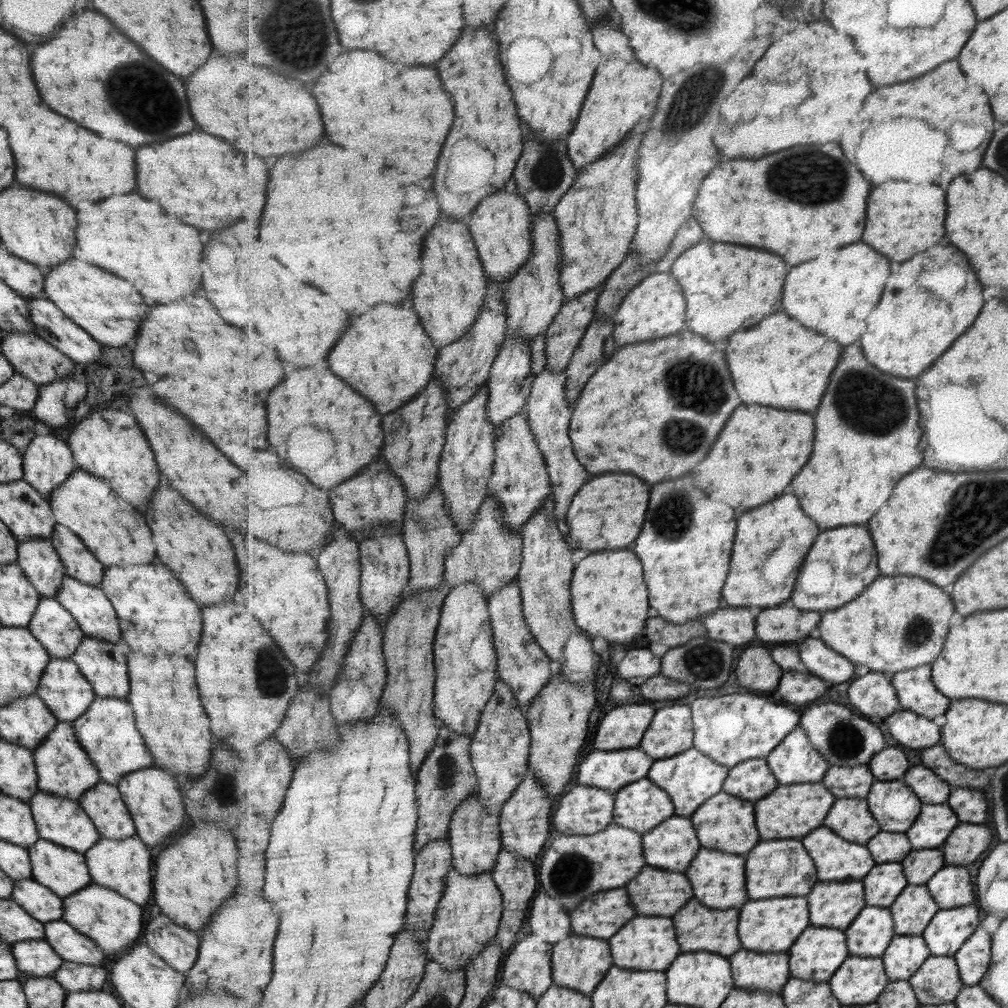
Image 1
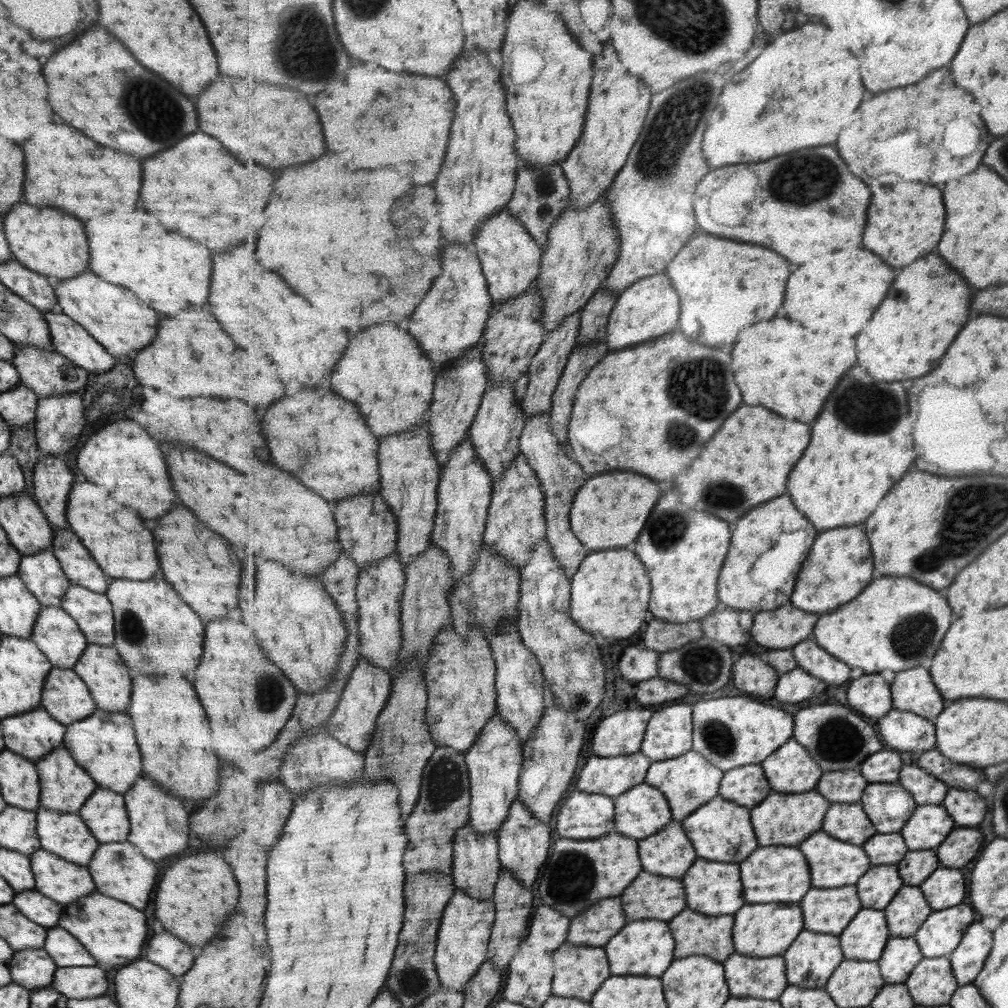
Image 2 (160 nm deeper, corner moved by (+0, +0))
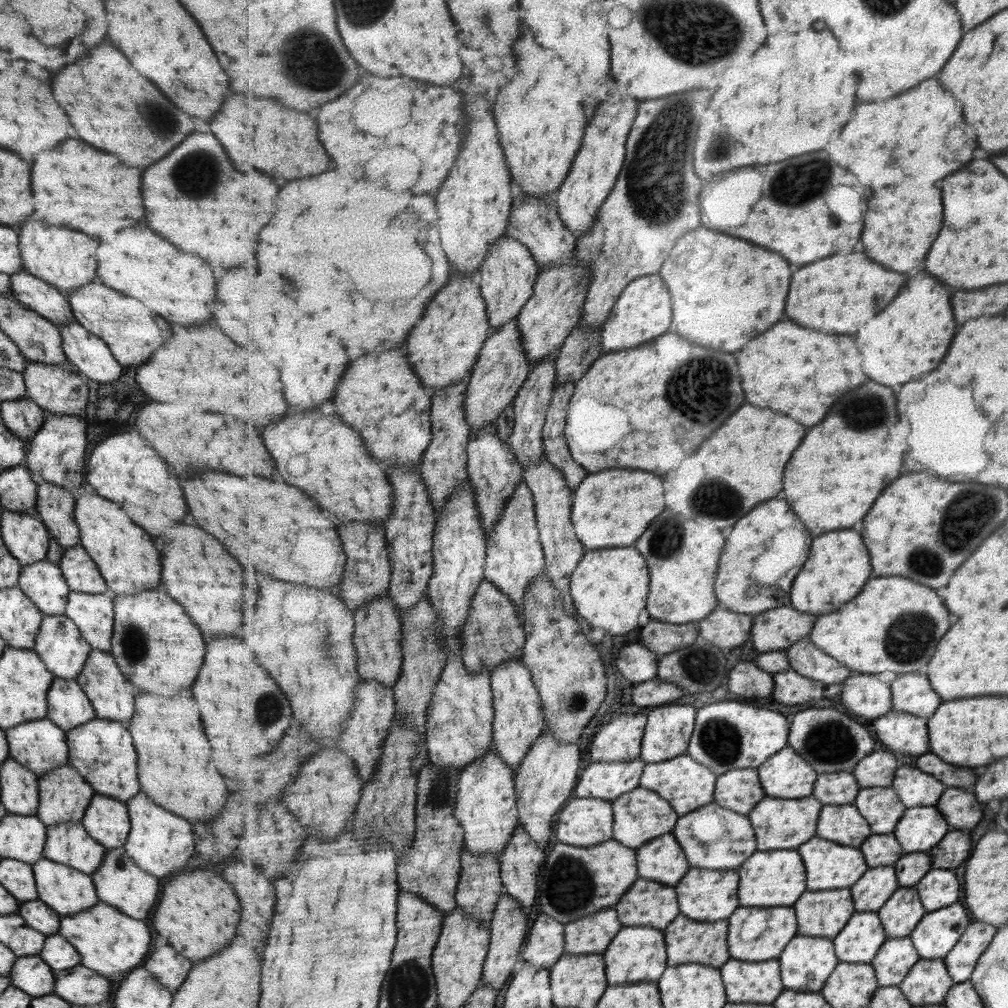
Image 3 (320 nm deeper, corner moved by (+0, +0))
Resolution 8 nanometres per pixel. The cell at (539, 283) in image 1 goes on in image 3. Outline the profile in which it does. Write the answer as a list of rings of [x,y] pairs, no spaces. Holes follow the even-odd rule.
[[[518,318],[509,324],[491,331],[491,335],[483,345],[478,363],[471,372],[469,389],[467,390],[466,419],[471,426],[470,441],[478,436],[490,422],[495,422],[509,406],[513,406],[515,398],[526,384],[532,365],[524,348],[522,332],[519,330]]]

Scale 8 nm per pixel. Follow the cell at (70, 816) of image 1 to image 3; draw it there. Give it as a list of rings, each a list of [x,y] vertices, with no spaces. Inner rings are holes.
[[[60,822],[46,827],[42,858],[93,875],[106,850],[87,836],[81,823]]]

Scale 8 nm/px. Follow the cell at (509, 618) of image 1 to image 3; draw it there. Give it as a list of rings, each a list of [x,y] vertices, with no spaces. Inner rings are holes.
[[[508,660],[492,671],[494,691],[494,748],[502,759],[516,770],[529,754],[535,741],[547,730],[542,696],[534,681],[533,672],[523,660]]]

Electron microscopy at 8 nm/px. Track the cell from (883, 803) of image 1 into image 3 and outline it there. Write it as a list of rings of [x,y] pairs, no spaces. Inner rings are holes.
[[[892,786],[861,788],[854,805],[866,817],[874,834],[884,835],[895,832],[908,809]]]

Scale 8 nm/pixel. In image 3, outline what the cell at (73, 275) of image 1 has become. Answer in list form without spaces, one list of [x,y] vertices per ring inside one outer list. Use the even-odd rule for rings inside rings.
[[[96,280],[67,292],[64,296],[70,304],[74,321],[101,339],[121,366],[145,364],[149,360],[149,354],[163,346],[163,340],[171,336],[169,324],[163,318],[153,318],[153,312],[143,304],[105,288]]]

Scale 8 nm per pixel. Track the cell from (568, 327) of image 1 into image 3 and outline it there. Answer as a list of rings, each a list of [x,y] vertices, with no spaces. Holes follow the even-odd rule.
[[[554,352],[546,356],[537,367],[532,367],[526,384],[523,384],[513,404],[514,427],[512,435],[508,437],[508,444],[514,449],[524,470],[525,466],[532,466],[545,457],[543,430],[557,384],[557,358],[558,352]]]

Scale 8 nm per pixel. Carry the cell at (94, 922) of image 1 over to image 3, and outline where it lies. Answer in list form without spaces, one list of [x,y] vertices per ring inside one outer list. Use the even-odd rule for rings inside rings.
[[[101,901],[83,912],[60,918],[57,934],[63,936],[75,948],[81,958],[81,966],[105,978],[111,978],[111,974],[115,972],[123,976],[131,969],[139,967],[151,942],[149,928],[143,922],[131,920]]]

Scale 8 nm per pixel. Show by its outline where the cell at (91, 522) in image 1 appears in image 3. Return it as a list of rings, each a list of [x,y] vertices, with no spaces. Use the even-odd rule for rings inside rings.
[[[81,490],[74,495],[74,521],[78,526],[79,544],[96,564],[108,593],[129,596],[159,586],[161,566],[151,538],[137,528],[113,502],[99,496],[89,496]]]

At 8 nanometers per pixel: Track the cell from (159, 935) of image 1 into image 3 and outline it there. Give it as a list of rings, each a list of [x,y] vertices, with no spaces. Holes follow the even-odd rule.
[[[161,946],[151,952],[143,968],[150,972],[159,985],[173,994],[179,988],[179,984],[185,980],[187,972],[191,970],[191,964],[183,956],[175,954],[169,946]]]

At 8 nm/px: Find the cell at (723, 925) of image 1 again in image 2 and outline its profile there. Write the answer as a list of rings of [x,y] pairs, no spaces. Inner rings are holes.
[[[685,908],[671,920],[671,932],[677,940],[675,958],[703,955],[724,963],[736,952],[733,924],[733,916],[705,916]]]

